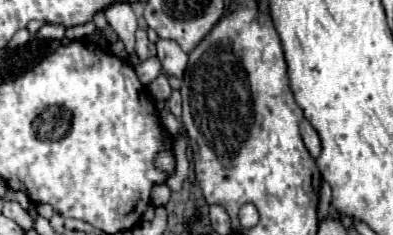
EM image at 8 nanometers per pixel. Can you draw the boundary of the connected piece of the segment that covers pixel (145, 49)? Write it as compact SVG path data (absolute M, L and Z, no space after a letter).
M137 29L137 45L135 45L135 53L137 57L143 61L143 59L149 59L149 57L155 57L155 45L147 39L147 33L143 29Z

